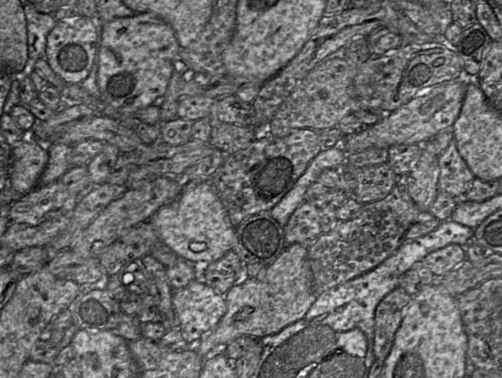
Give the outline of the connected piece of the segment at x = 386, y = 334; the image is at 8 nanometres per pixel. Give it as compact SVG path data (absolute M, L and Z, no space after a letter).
M397 287L386 295L376 307L373 347L376 361L384 362L390 353L395 334L412 298L404 289Z

